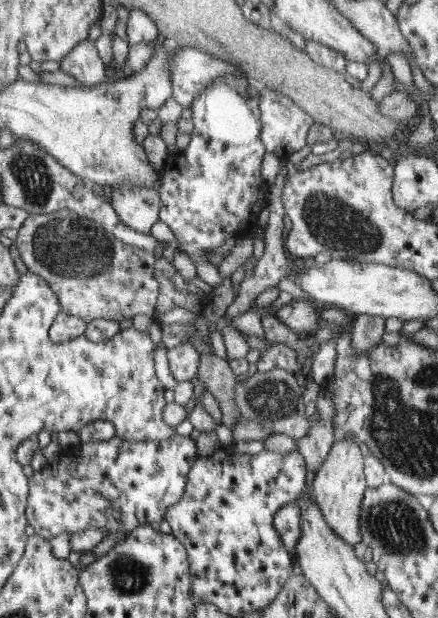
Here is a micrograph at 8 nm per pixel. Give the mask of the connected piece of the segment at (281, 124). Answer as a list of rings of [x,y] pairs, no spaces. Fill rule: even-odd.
[[[262,89],[262,142],[280,160],[306,146],[308,130],[315,120],[290,97]]]

